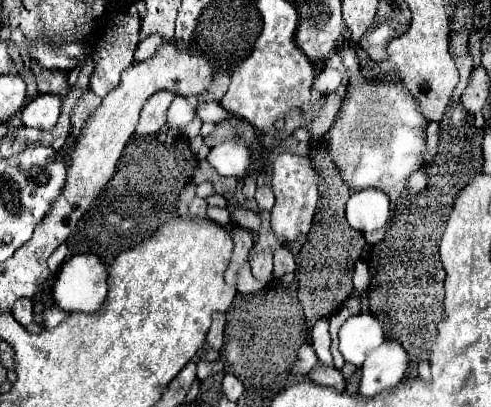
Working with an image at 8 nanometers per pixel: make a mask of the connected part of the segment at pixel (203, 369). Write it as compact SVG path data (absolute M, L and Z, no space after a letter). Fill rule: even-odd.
M201 360L201 362L197 364L197 378L199 378L199 380L205 380L207 376L217 374L221 368L223 368L223 364L221 364L219 360L217 360L217 362L207 362L207 360Z

